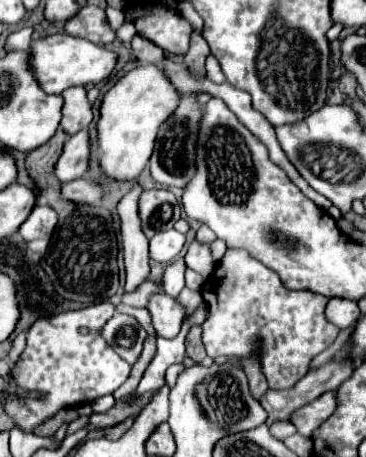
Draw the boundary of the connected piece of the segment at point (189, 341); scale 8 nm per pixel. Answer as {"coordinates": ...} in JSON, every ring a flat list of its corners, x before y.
{"coordinates":[[193,327,185,339,185,345,187,345,187,355,195,361,195,363,201,363,205,359,205,347,201,343,201,327]]}

